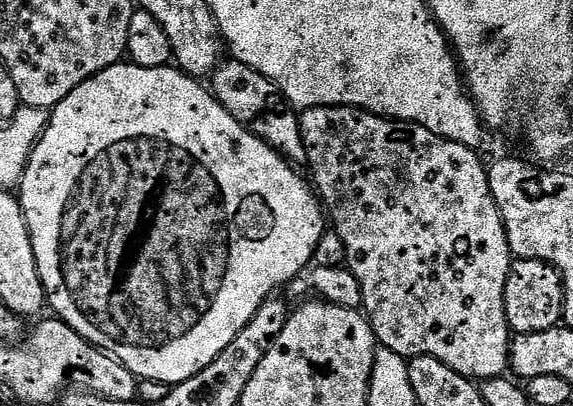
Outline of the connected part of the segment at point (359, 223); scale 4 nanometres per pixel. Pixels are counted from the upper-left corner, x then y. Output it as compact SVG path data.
M309 108L300 115L301 138L305 142L307 164L311 168L310 179L317 189L317 195L329 217L329 224L345 242L347 251L346 267L361 282L363 307L371 329L375 332L376 341L382 347L393 350L398 356L432 356L457 374L468 380L482 382L502 377L508 371L508 349L511 346L513 333L507 327L505 314L505 282L513 263L511 247L507 241L507 231L499 213L497 202L491 193L488 165L483 164L476 149L441 138L420 124L410 124L408 120L392 120L386 116L357 108Z

